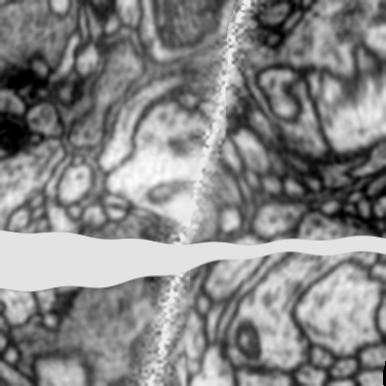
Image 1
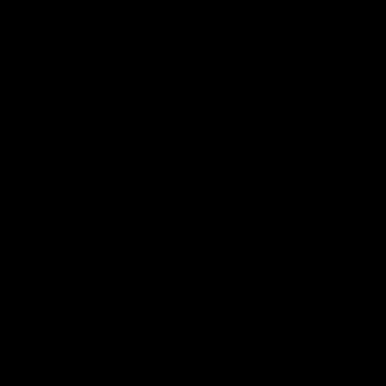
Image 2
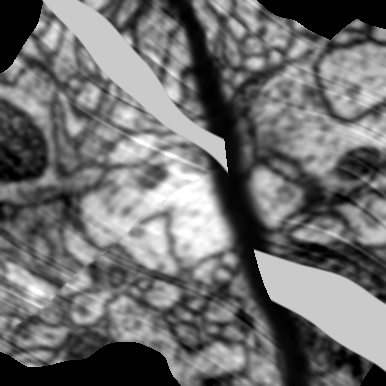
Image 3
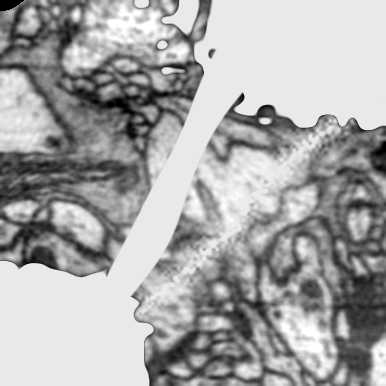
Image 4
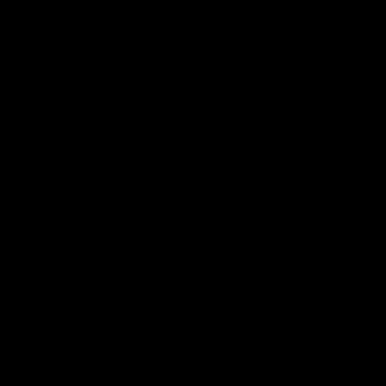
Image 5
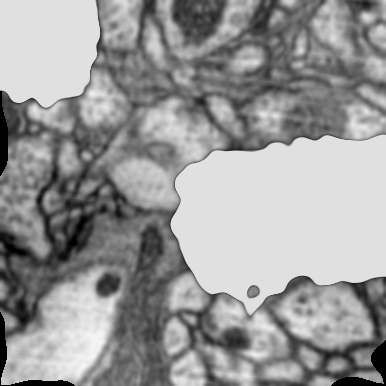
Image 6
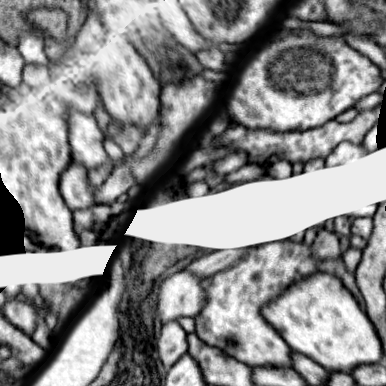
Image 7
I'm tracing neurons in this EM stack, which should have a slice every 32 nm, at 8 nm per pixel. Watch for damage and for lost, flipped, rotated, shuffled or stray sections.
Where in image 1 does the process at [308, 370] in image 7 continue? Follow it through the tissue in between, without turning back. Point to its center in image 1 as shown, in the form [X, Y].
[322, 359]

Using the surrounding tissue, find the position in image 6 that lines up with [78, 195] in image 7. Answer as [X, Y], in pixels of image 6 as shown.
[55, 202]

